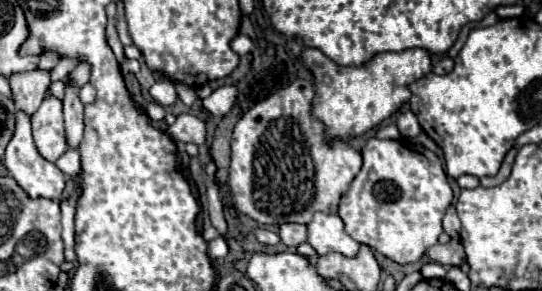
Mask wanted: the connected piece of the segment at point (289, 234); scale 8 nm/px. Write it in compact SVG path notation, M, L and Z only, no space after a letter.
M282 225L280 227L280 239L290 249L296 249L298 245L306 243L306 237L308 237L308 231L304 225Z

